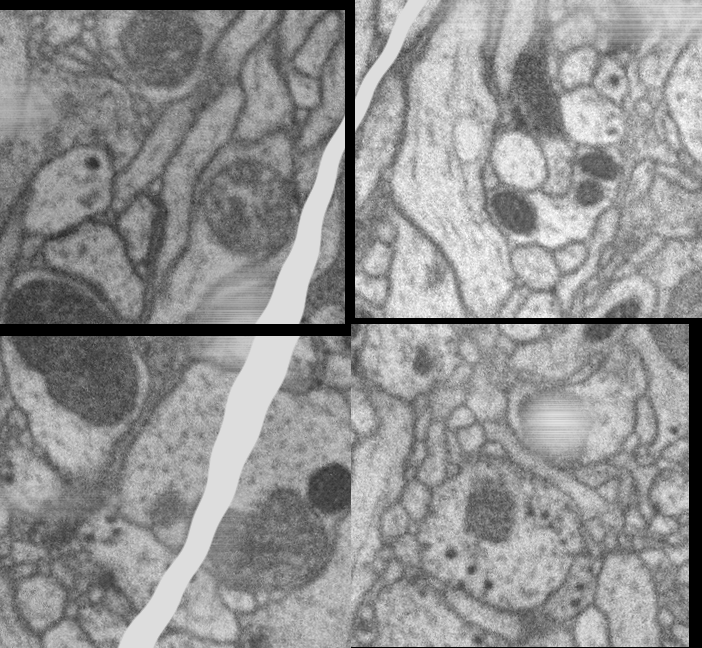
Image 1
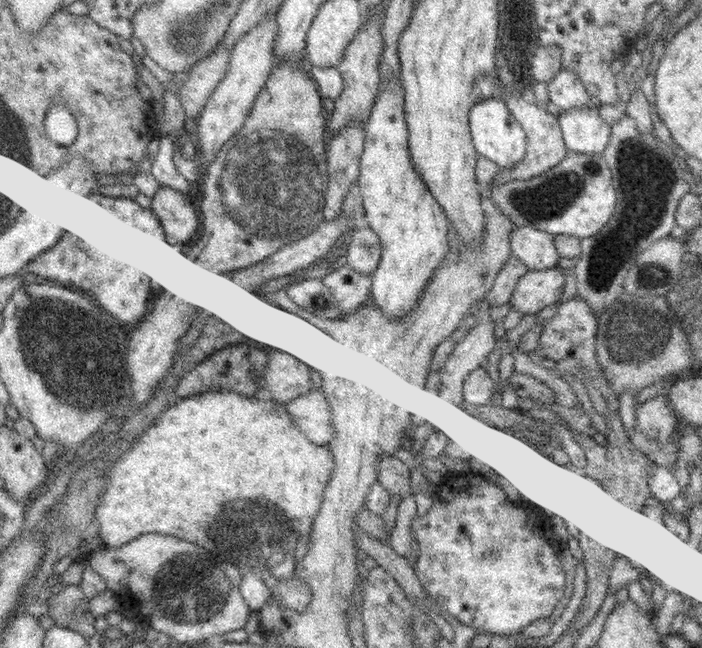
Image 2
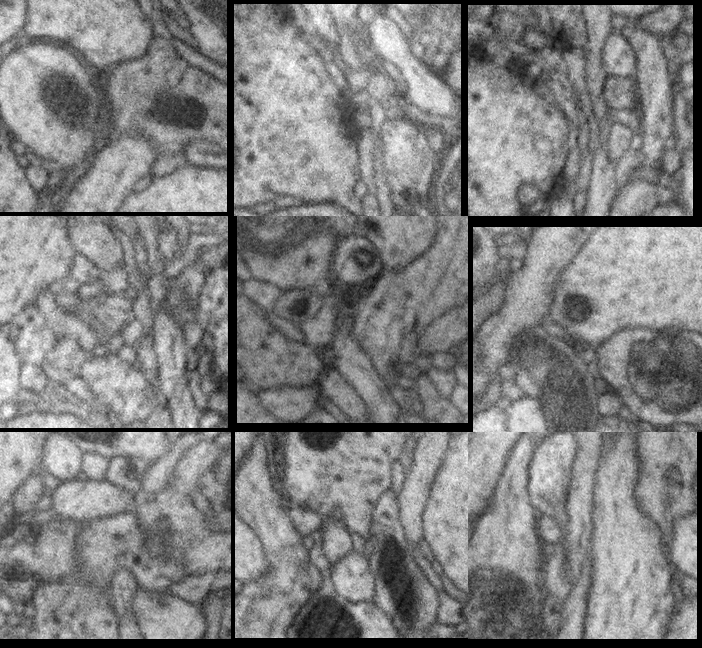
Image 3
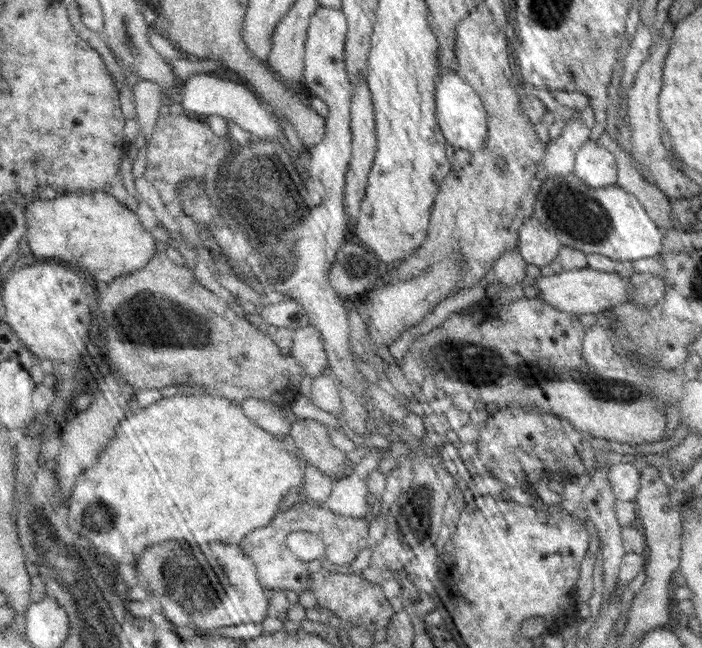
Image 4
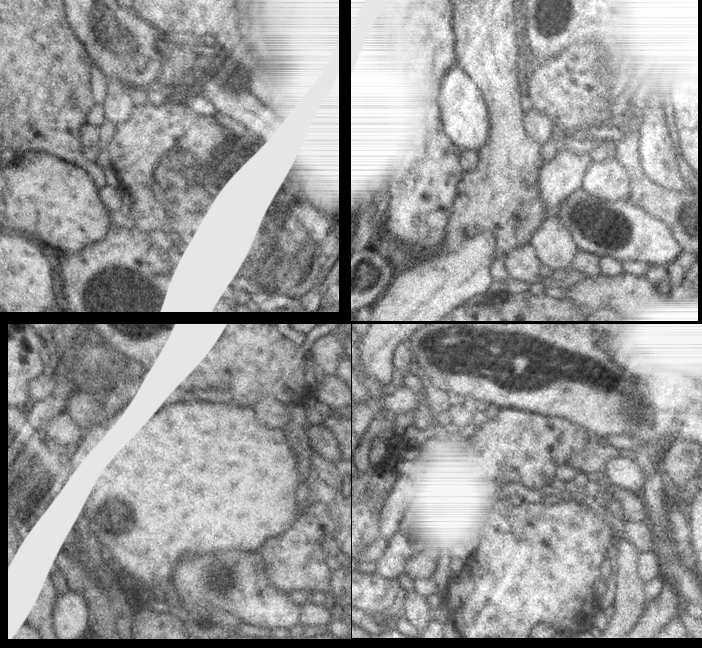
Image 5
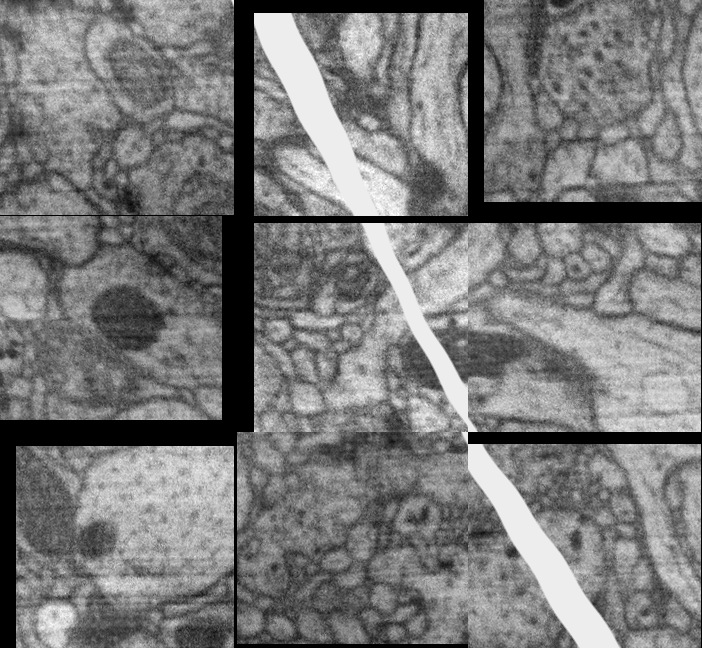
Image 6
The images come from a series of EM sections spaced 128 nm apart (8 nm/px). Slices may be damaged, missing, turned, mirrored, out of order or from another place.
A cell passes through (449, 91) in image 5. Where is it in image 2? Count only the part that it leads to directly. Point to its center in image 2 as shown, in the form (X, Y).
(498, 135)

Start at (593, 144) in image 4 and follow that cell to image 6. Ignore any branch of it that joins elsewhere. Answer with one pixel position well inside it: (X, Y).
(625, 163)

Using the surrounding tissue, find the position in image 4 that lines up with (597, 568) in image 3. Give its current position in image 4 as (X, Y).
(369, 145)

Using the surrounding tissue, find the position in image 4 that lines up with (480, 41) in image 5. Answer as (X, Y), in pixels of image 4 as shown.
(471, 36)

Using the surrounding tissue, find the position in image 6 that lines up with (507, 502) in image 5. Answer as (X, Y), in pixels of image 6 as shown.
(481, 525)

